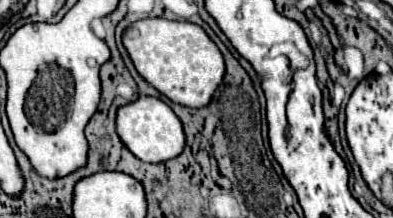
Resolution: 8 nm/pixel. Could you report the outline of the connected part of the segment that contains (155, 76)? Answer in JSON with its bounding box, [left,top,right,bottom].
[122,18,224,108]

